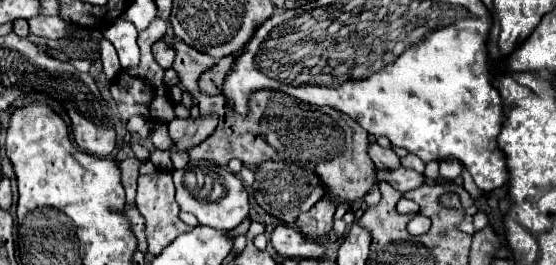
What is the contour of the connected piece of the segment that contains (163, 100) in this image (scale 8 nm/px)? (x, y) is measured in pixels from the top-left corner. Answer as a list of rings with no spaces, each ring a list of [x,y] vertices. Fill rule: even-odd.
[[[155,18],[143,32],[139,32],[139,48],[141,48],[141,64],[137,68],[127,68],[123,70],[123,74],[119,74],[113,84],[111,84],[111,96],[113,100],[117,102],[117,108],[119,108],[119,114],[121,114],[121,120],[129,120],[131,116],[139,114],[151,122],[157,122],[157,120],[165,120],[165,122],[171,122],[175,116],[173,116],[173,102],[169,98],[169,92],[167,92],[167,86],[163,82],[163,68],[155,62],[153,54],[151,54],[151,44],[161,40],[163,34],[167,32],[167,26],[169,22],[163,20],[163,18]]]

